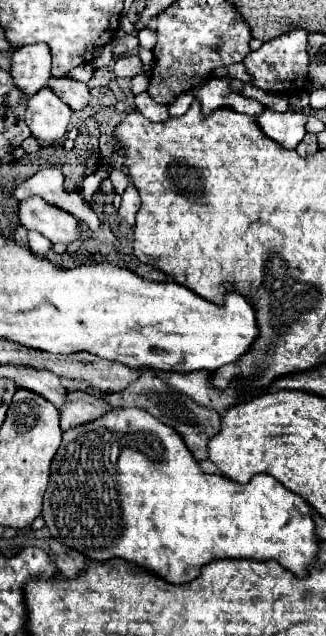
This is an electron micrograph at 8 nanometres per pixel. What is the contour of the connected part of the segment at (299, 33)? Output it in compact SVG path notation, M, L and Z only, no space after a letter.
M295 28L293 32L287 32L285 36L279 36L277 40L269 40L259 50L251 52L243 60L243 64L247 66L249 74L253 76L253 86L257 86L265 92L277 92L281 96L293 96L297 92L303 92L309 88L307 32L303 28Z

